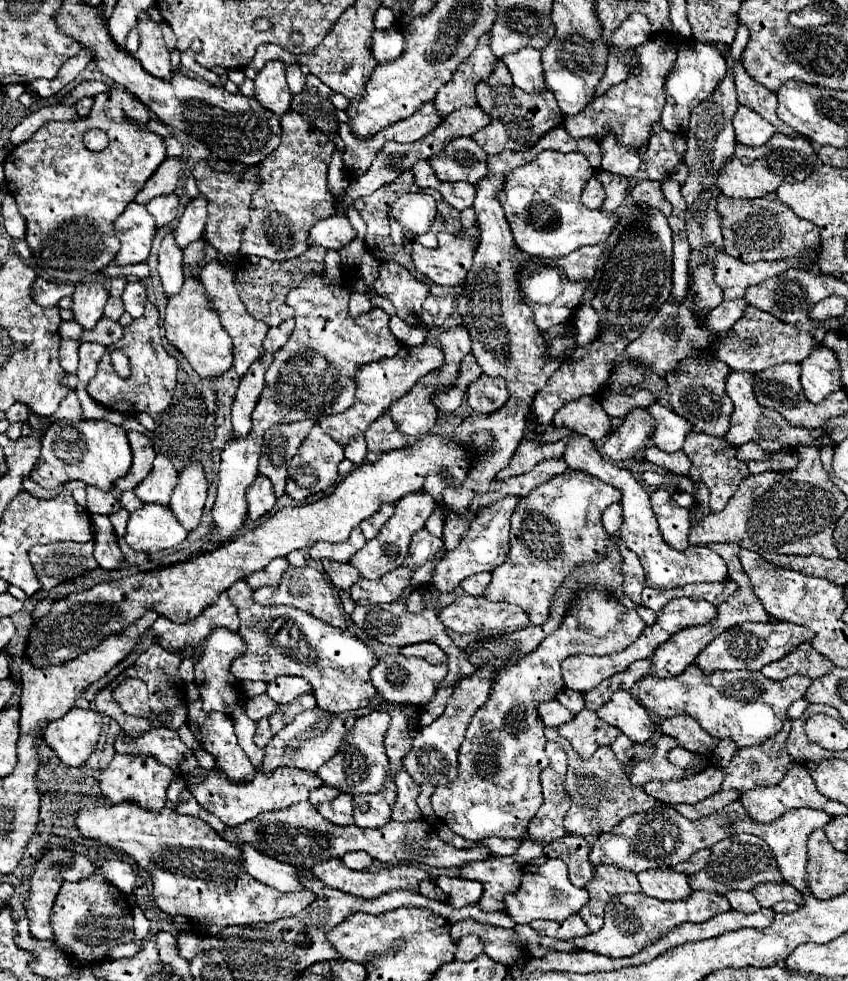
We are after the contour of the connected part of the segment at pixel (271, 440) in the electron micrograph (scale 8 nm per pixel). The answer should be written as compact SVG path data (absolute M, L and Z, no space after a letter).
M302 420L302 422L292 422L292 424L276 424L266 430L258 472L272 480L276 498L284 494L288 460L296 454L296 450L306 440L314 424L316 420Z

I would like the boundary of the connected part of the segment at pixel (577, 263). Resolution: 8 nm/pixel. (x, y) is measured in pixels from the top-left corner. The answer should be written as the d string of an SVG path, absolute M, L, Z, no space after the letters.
M564 126L550 130L546 136L540 138L540 142L534 148L530 148L526 152L506 152L504 150L504 152L488 156L488 176L486 176L486 180L476 184L476 200L474 200L476 224L480 230L480 244L474 254L474 266L468 272L468 280L456 296L456 310L462 314L462 320L470 332L472 356L480 364L482 372L492 372L492 376L502 376L506 380L510 400L498 412L492 412L486 416L474 416L474 412L472 412L454 430L454 436L458 436L458 440L466 440L466 436L470 436L470 432L488 430L494 436L494 452L490 452L490 456L486 456L486 460L478 460L478 468L474 468L474 472L470 472L470 480L466 480L466 484L460 490L444 488L444 494L438 500L438 504L444 510L444 516L468 512L468 506L474 500L474 496L480 492L486 492L490 482L494 480L494 476L510 462L512 454L516 452L518 444L522 442L522 432L526 428L526 424L524 424L526 408L532 404L534 394L548 382L548 378L558 370L558 364L560 364L558 360L550 362L550 360L544 360L544 356L542 356L546 342L534 324L532 308L524 302L524 296L522 296L520 284L518 284L518 272L522 270L522 266L530 266L530 264L536 264L536 266L542 264L542 266L552 266L552 268L562 266L562 272L570 280L584 280L586 272L596 270L596 262L604 250L604 246L584 246L582 250L574 250L572 254L568 254L564 258L540 260L540 258L532 258L532 256L524 254L516 246L510 224L504 218L504 210L497 198L498 192L500 192L506 176L514 168L526 166L528 162L532 162L538 156L538 152L542 152L546 148L563 153L583 153L592 168L599 169L601 167L598 142L590 137L570 138L566 134Z

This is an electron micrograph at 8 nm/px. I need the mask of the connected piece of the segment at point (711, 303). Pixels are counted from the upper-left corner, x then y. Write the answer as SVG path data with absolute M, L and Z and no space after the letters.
M710 264L694 270L694 282L690 282L690 288L696 292L696 312L702 314L706 308L714 308L722 302L722 290L712 278Z

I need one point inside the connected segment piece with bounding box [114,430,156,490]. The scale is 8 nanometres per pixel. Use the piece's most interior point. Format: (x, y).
(142, 450)

